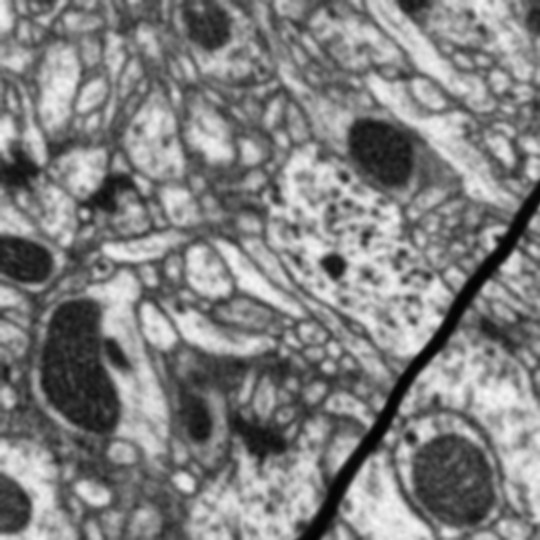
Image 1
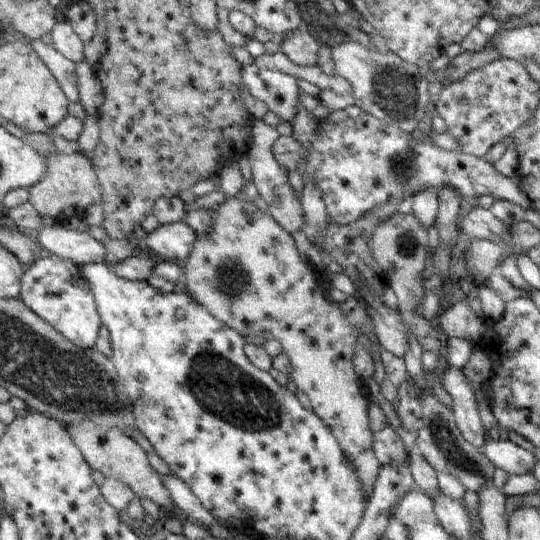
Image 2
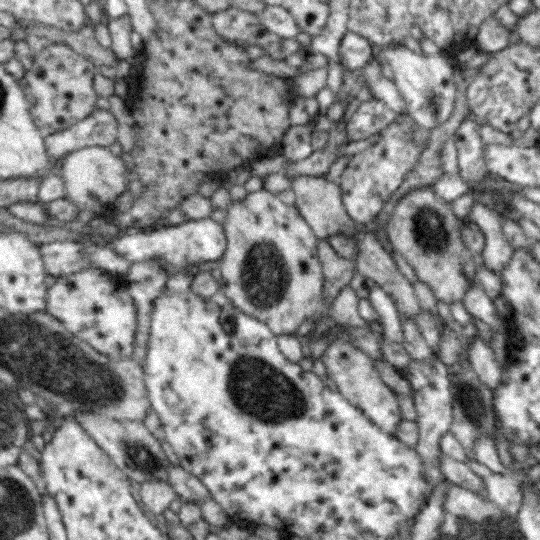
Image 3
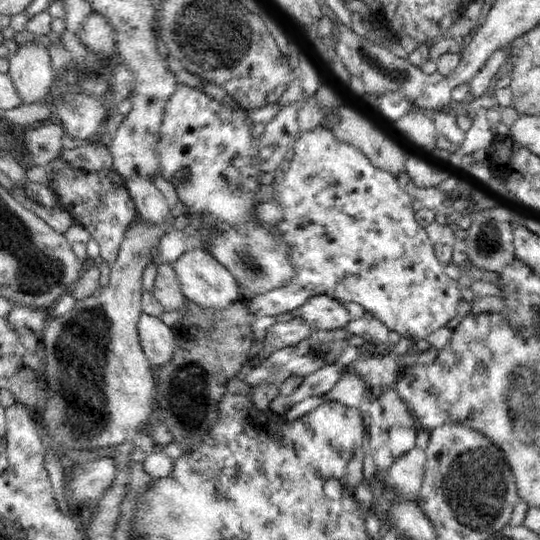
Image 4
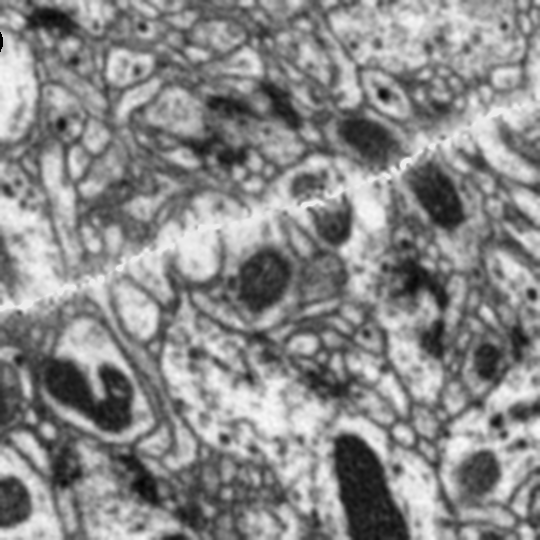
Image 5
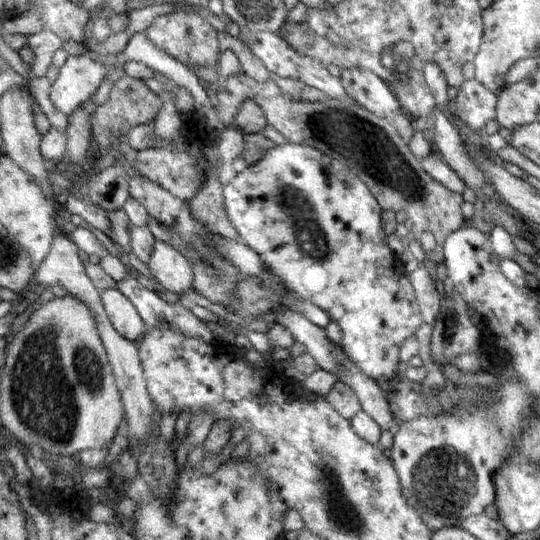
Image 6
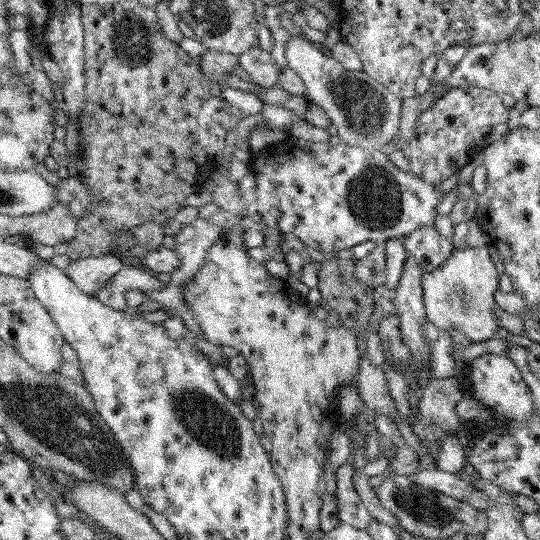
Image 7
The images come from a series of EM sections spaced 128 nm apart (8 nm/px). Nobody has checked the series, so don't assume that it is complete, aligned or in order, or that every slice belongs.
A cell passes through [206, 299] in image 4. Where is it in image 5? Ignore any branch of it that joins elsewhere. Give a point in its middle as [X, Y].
[197, 258]

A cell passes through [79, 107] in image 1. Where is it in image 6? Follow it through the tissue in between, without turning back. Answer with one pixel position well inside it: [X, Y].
[78, 81]

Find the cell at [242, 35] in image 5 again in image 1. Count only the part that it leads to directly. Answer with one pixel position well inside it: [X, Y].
[224, 41]

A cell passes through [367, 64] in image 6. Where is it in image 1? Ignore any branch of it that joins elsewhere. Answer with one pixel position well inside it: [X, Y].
[351, 39]

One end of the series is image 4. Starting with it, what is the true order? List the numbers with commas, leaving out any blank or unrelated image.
4, 1, 6, 5, 3, 2, 7

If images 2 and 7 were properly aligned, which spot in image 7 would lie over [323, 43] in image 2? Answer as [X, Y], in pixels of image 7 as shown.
[301, 71]

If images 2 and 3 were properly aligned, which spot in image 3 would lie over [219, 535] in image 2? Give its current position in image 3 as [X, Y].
[243, 537]

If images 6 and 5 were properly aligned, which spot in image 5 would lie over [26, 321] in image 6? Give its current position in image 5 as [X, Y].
[51, 324]

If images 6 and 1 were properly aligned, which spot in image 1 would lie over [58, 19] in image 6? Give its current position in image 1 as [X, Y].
[102, 3]

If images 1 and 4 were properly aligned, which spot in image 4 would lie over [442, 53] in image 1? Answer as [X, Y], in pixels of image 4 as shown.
[392, 65]

